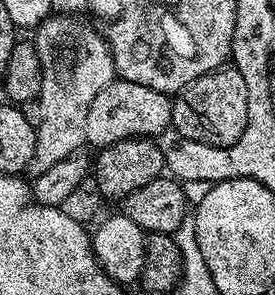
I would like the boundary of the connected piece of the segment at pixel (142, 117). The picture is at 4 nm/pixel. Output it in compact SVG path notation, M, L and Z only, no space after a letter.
M115 78L113 83L104 85L104 89L96 93L92 105L88 105L88 121L84 124L86 143L94 149L101 149L121 139L158 137L165 127L171 126L171 106L171 96L148 89L148 85L136 85L132 81Z

